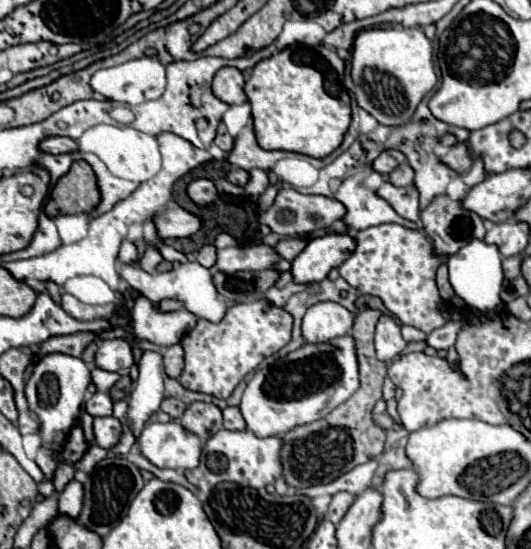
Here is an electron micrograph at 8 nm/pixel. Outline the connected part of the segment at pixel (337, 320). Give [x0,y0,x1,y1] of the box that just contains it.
[301,302,353,344]

